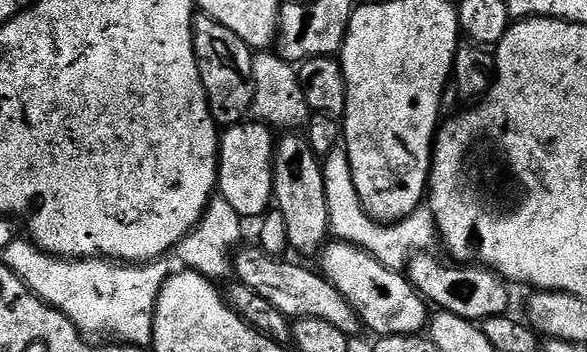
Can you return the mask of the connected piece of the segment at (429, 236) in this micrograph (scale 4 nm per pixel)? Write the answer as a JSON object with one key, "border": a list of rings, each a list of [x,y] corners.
{"border":[[[337,147],[322,158],[323,178],[325,179],[325,199],[329,199],[330,232],[340,241],[348,241],[365,250],[373,259],[377,259],[385,267],[403,271],[417,251],[431,251],[437,245],[437,230],[430,208],[420,207],[410,213],[404,221],[384,224],[375,221],[361,207],[361,199],[353,187],[353,175],[349,167],[347,150]]]}

